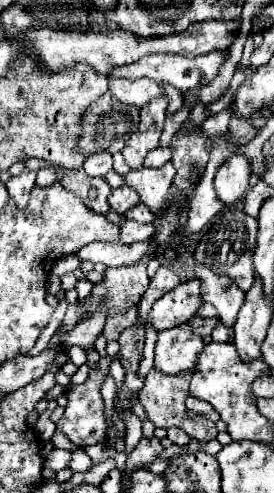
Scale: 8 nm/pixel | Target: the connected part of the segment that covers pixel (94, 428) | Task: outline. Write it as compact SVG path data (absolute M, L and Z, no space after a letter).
M102 358L98 362L98 368L92 368L88 374L88 380L80 386L70 386L66 390L66 410L62 414L62 418L56 422L56 428L68 438L73 444L77 446L100 444L104 440L104 432L106 432L106 420L104 420L104 400L100 396L100 384L104 382L108 368L110 368L112 358Z

